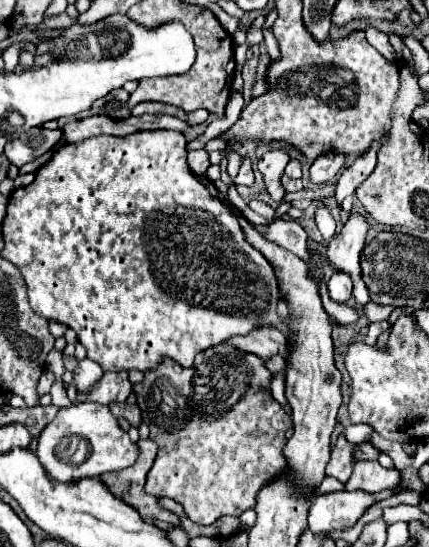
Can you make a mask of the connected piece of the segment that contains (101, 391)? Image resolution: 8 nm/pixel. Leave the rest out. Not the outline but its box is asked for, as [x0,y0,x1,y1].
[77,371,133,405]

